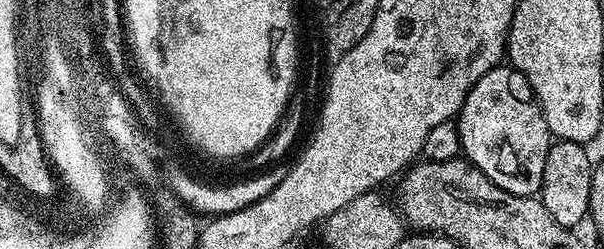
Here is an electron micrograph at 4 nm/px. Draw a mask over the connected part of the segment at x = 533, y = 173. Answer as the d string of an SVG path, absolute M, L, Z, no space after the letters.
M500 65L493 68L485 77L469 89L463 102L463 108L457 116L459 129L459 146L467 162L473 164L493 185L505 189L514 195L538 196L543 189L543 174L545 173L545 157L549 157L549 149L553 142L551 130L545 125L545 117L541 113L539 103L535 100L529 81L521 72L510 65Z

